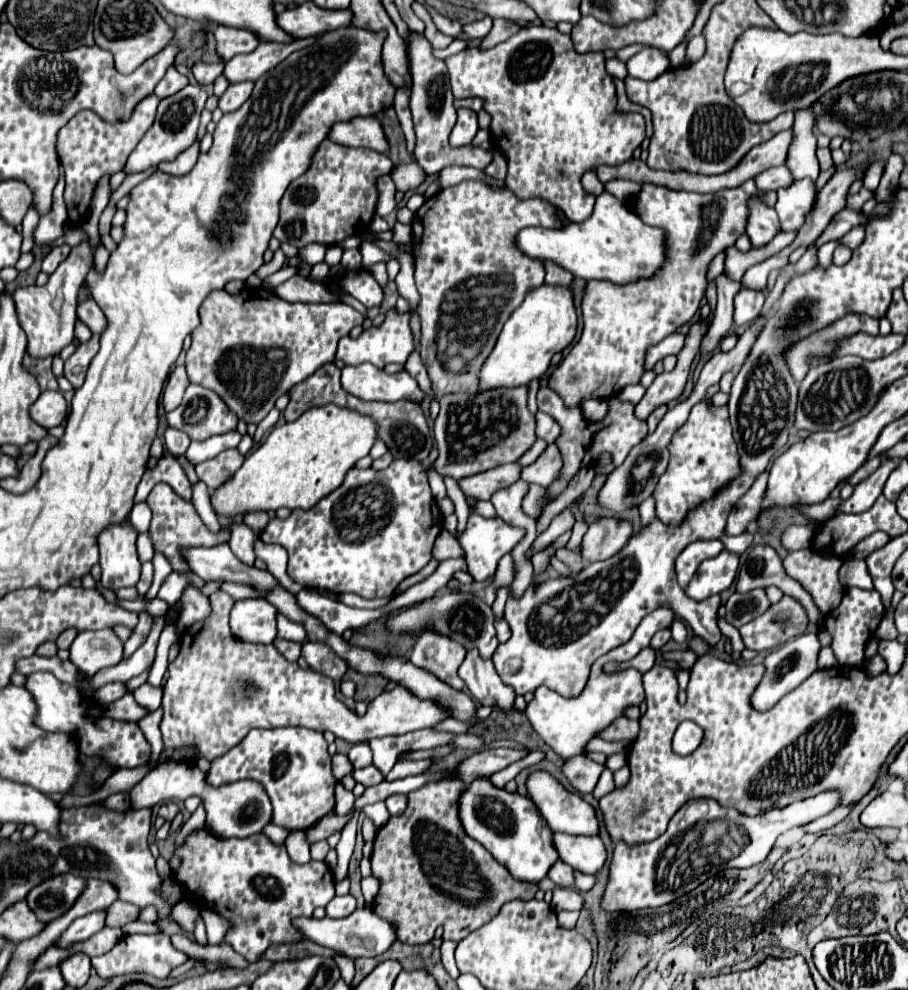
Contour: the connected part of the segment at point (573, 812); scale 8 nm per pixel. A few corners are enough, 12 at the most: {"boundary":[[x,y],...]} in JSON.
{"boundary":[[549,773],[527,791],[543,819],[567,835],[599,835],[595,809]]}

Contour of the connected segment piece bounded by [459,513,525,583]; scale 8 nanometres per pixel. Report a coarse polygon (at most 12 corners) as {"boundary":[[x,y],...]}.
{"boundary":[[471,515],[465,537],[469,573],[483,583],[525,537],[499,515]]}

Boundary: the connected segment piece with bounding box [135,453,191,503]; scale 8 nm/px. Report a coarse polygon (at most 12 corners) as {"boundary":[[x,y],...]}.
{"boundary":[[167,453],[155,469],[145,471],[135,503],[145,501],[155,483],[169,483],[191,501],[191,483]]}

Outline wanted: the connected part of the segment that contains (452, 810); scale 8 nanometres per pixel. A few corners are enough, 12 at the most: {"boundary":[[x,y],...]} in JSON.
{"boundary":[[465,783],[377,831],[375,913],[397,941],[461,941],[519,883],[459,819]]}

